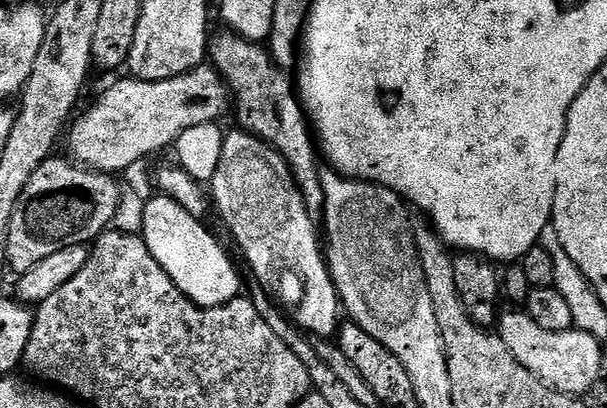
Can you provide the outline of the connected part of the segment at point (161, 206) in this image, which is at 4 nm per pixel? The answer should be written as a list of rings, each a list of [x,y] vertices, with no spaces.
[[[158,193],[145,200],[141,236],[151,257],[181,292],[198,307],[219,307],[239,298],[242,279],[234,272],[233,261],[204,224],[202,219],[192,217],[192,213],[176,205],[176,201]]]

